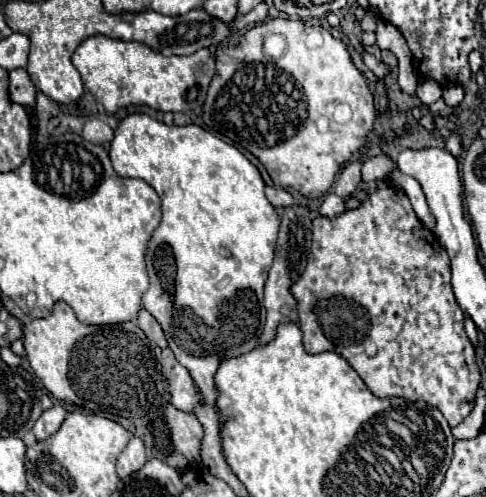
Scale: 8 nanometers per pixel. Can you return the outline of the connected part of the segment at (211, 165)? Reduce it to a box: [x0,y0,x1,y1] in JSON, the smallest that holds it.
[109,114,279,406]

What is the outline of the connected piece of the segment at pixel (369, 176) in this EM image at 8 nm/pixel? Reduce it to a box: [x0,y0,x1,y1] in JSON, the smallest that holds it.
[363,154,395,182]

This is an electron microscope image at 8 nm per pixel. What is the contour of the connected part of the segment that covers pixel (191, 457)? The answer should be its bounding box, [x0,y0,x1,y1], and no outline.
[165,402,203,466]

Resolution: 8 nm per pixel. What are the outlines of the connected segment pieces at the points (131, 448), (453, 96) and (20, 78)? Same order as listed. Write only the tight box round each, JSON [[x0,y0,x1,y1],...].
[[117,436,147,478],[443,86,463,106],[9,68,37,106]]

